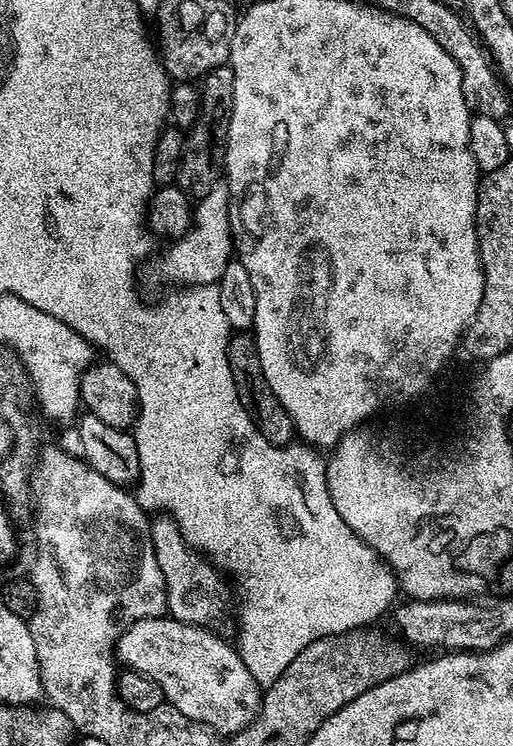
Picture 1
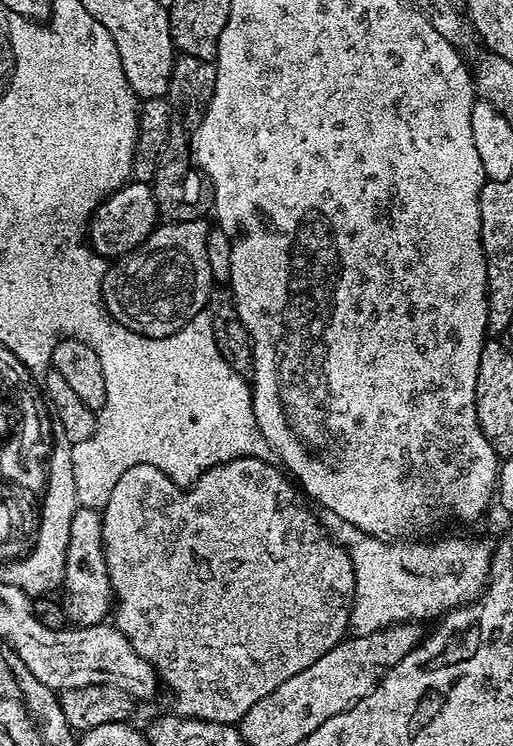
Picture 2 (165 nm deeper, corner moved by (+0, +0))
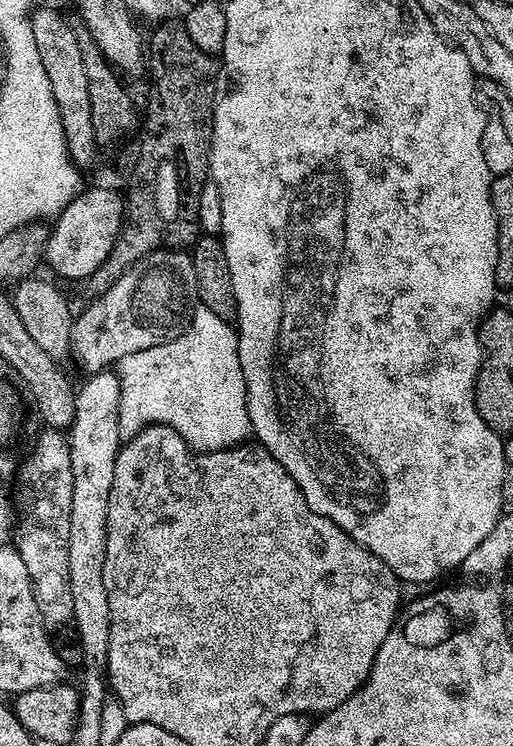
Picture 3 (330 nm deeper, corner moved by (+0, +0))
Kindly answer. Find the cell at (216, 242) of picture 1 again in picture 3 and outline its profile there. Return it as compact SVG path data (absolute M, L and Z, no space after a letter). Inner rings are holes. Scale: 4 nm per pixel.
M162 248L156 249L156 258L142 263L140 268L138 262L131 264L118 282L106 290L106 300L91 301L73 319L70 352L73 357L76 355L85 373L95 373L98 366L115 365L130 354L148 352L150 346L165 344L187 333L198 304L194 262L184 250L166 248L166 256L159 254Z

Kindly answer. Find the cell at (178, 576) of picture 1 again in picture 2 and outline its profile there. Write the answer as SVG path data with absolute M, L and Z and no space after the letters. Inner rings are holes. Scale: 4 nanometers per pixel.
M257 456L234 458L214 466L187 486L174 483L162 470L145 464L130 466L130 470L126 470L122 478L114 482L114 491L102 510L104 557L114 593L114 626L132 643L134 650L138 650L138 654L152 664L163 687L165 684L172 691L172 704L176 707L177 717L239 725L246 710L250 710L258 698L266 698L270 690L278 690L286 678L294 678L294 674L318 662L326 650L338 646L349 635L352 599L356 593L356 571L347 548L330 535L329 529L327 532L320 525L319 518L304 503L305 497L298 491L289 473L272 460Z

